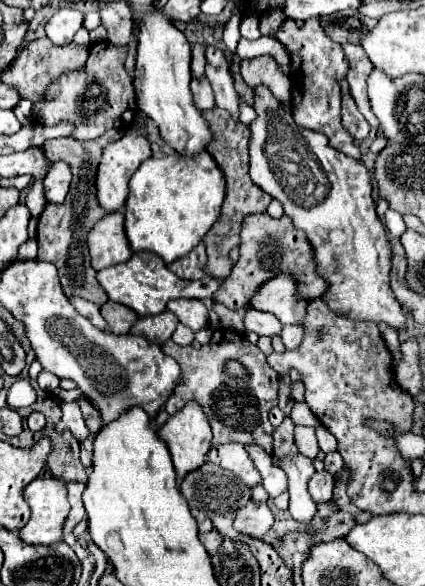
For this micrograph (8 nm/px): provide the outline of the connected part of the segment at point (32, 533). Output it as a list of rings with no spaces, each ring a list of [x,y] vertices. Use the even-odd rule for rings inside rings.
[[[36,478],[24,490],[24,498],[32,510],[30,522],[20,530],[20,538],[28,544],[54,544],[62,540],[62,528],[70,514],[66,484],[58,478]]]

